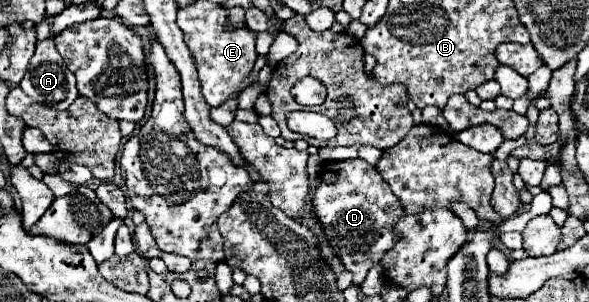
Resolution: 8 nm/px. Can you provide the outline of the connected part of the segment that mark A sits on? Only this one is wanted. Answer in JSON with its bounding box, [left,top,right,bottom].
[19,38,79,110]

